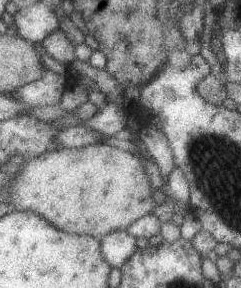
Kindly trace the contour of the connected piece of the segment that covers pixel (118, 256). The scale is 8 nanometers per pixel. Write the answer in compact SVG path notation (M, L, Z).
M126 230L112 231L100 239L100 253L112 269L120 268L136 249L138 238L128 235Z

